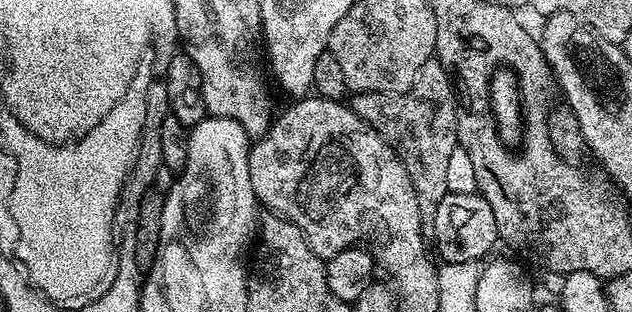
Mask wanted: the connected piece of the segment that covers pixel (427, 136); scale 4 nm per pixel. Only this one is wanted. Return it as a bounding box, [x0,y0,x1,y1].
[348,58,458,238]

